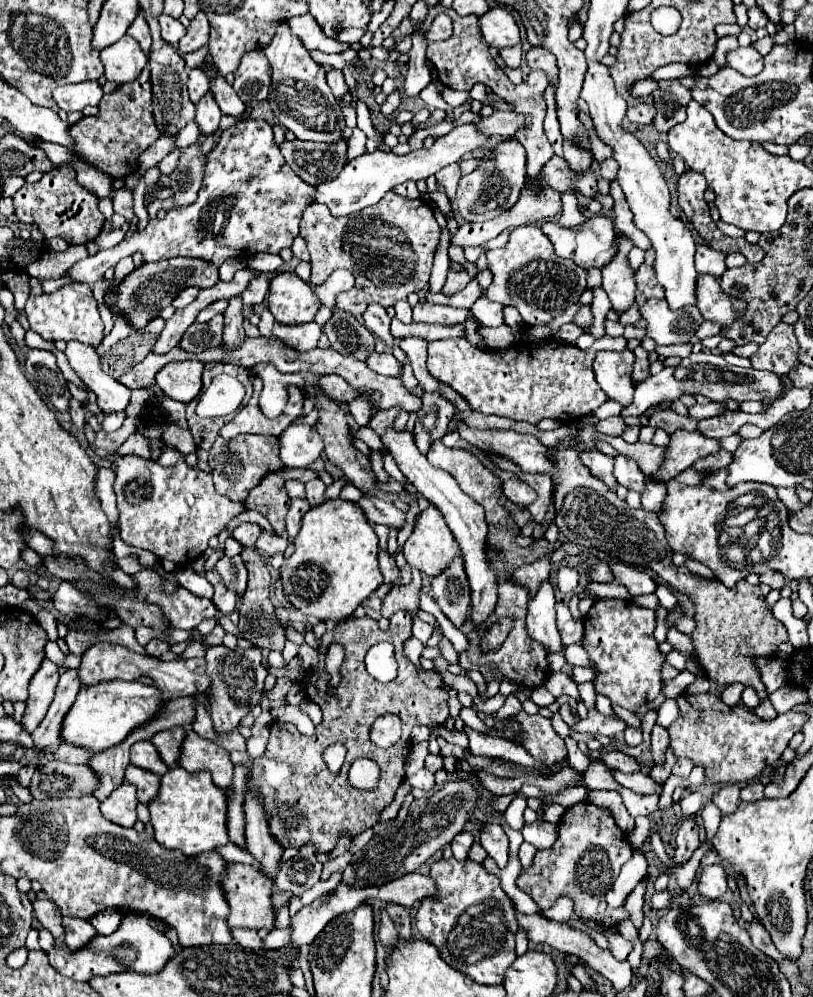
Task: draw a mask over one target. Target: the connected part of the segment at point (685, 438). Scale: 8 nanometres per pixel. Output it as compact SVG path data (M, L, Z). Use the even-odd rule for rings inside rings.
M678 431L670 435L670 443L666 445L662 465L648 477L658 483L668 483L678 473L688 469L696 459L716 451L720 451L716 439L708 439L698 431Z

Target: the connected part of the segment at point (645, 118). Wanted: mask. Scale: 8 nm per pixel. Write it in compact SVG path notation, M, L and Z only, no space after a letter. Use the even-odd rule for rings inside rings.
M642 103L642 105L628 107L628 113L626 113L626 117L628 117L632 123L648 125L648 123L652 123L652 119L654 119L654 113L656 113L656 109L654 109L652 105L646 105L646 103Z

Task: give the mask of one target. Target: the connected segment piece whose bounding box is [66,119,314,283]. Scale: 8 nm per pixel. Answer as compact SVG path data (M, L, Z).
M244 119L244 121L236 123L234 127L226 129L226 131L222 133L220 143L208 153L208 165L206 165L206 173L204 173L204 187L200 189L198 199L196 199L194 205L184 207L184 209L180 209L180 211L168 211L168 215L166 215L164 219L152 219L152 221L146 225L146 229L142 229L142 231L138 231L138 233L134 233L134 235L124 238L115 247L110 249L100 249L96 255L78 261L78 265L70 267L70 273L66 273L66 277L70 277L72 281L78 281L78 283L96 283L96 281L100 281L100 279L104 277L106 269L115 267L118 261L126 257L126 251L128 251L128 255L142 253L144 262L157 262L160 261L160 259L170 259L170 257L198 257L198 259L212 261L212 263L216 263L216 265L222 265L228 257L240 257L240 259L242 259L242 257L248 257L248 255L254 255L254 253L266 253L266 251L268 251L268 253L280 253L280 249L290 247L292 241L294 241L294 237L298 235L298 223L300 223L300 217L302 217L304 209L310 205L310 195L312 195L312 193L314 193L314 187L310 187L310 185L306 185L302 179L298 179L296 173L286 165L286 161L284 161L284 157L282 157L278 145L274 143L272 127L270 127L266 121L262 121L262 119Z

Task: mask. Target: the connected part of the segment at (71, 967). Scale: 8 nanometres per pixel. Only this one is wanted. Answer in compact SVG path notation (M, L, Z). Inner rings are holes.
M126 913L126 917L120 921L118 929L112 935L96 935L86 949L78 949L78 953L70 953L68 949L62 949L60 945L46 951L50 965L74 979L74 981L90 981L90 977L96 975L110 975L120 971L138 971L138 973L158 973L170 957L178 953L178 947L174 947L166 935L156 931L150 925L150 917L144 913Z

